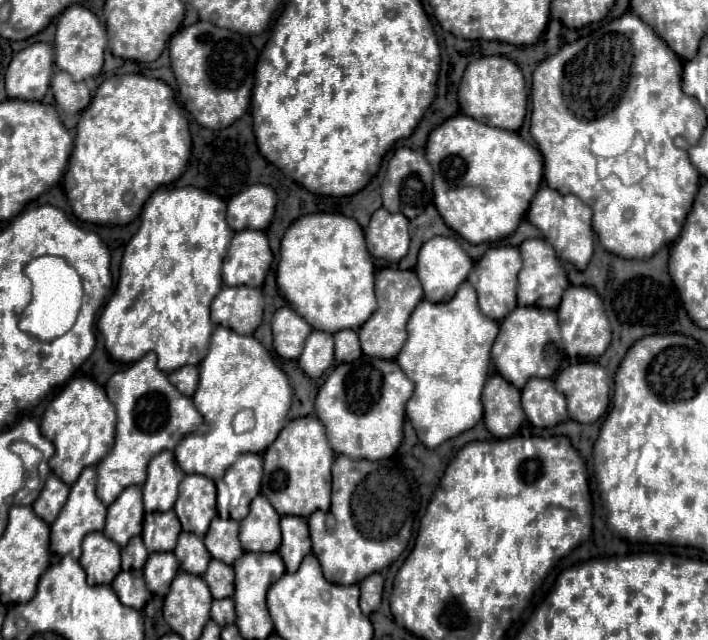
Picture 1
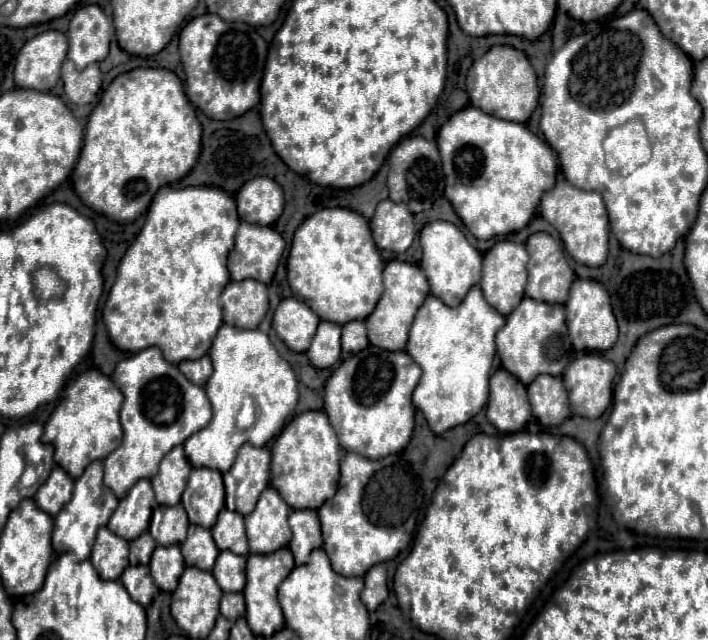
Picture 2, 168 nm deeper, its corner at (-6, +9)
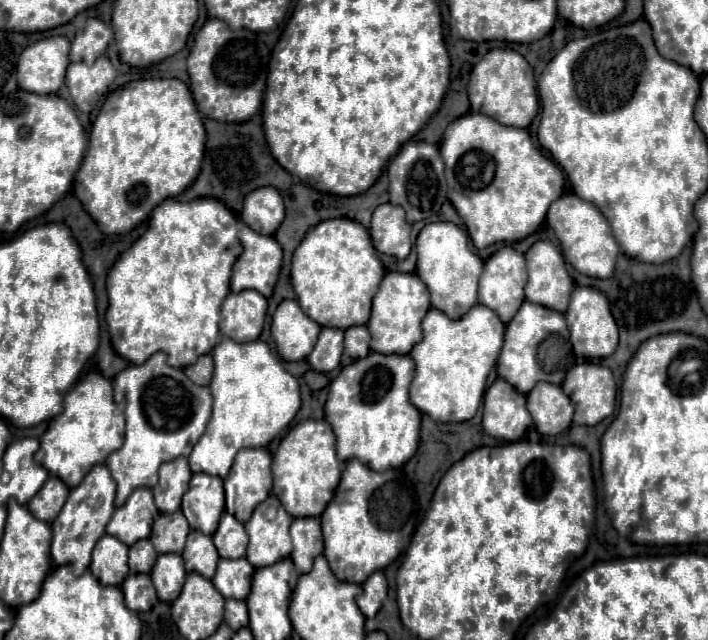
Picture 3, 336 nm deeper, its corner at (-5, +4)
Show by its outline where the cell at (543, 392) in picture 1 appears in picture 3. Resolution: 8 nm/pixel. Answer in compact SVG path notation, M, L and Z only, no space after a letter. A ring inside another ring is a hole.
M538 383L528 393L528 409L534 419L536 429L542 435L558 435L572 423L574 407L570 399L562 393L560 385Z

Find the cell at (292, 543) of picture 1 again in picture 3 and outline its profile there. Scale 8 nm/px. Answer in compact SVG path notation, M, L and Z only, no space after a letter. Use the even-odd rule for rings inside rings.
M316 517L294 519L294 523L290 527L290 537L294 543L290 559L294 561L294 565L300 573L310 573L314 559L318 555L322 555L322 551L324 551L320 519L316 519Z

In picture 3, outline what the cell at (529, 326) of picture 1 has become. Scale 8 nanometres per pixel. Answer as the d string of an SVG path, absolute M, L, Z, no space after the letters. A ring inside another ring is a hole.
M524 301L518 313L514 315L514 319L506 325L504 347L500 351L498 365L496 365L498 375L526 395L538 381L560 385L564 381L566 371L572 367L572 363L574 363L574 357L572 357L564 315L552 309L546 309L542 305Z

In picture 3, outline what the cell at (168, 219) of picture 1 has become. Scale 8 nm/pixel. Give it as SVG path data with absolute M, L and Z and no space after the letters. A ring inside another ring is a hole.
M202 197L202 199L194 199L190 203L182 203L176 199L166 199L162 201L154 211L152 211L152 219L150 219L150 229L130 247L122 253L122 257L118 259L118 263L114 265L114 269L108 273L108 299L110 299L110 307L106 311L106 323L112 335L112 345L116 349L116 353L124 359L128 359L134 365L142 365L148 357L152 357L156 351L164 351L168 353L170 365L184 369L188 365L194 365L194 361L200 355L210 353L212 349L219 343L223 336L220 333L220 321L222 321L222 303L226 299L226 295L230 293L230 277L232 277L232 267L236 263L240 255L240 243L238 243L238 219L232 215L230 209L226 209L226 205L222 205L222 201L214 201L210 197Z

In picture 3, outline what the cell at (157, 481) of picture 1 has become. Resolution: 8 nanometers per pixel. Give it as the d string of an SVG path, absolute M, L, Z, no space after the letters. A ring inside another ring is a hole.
M178 457L160 467L160 481L152 489L154 503L160 513L174 513L180 509L182 495L192 477L186 457Z

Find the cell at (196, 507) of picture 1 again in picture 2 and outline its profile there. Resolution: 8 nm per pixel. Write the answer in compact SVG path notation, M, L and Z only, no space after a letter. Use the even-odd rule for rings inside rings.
M193 468L181 498L181 504L189 514L189 522L211 528L217 520L217 514L225 506L223 496L225 488L219 470Z

